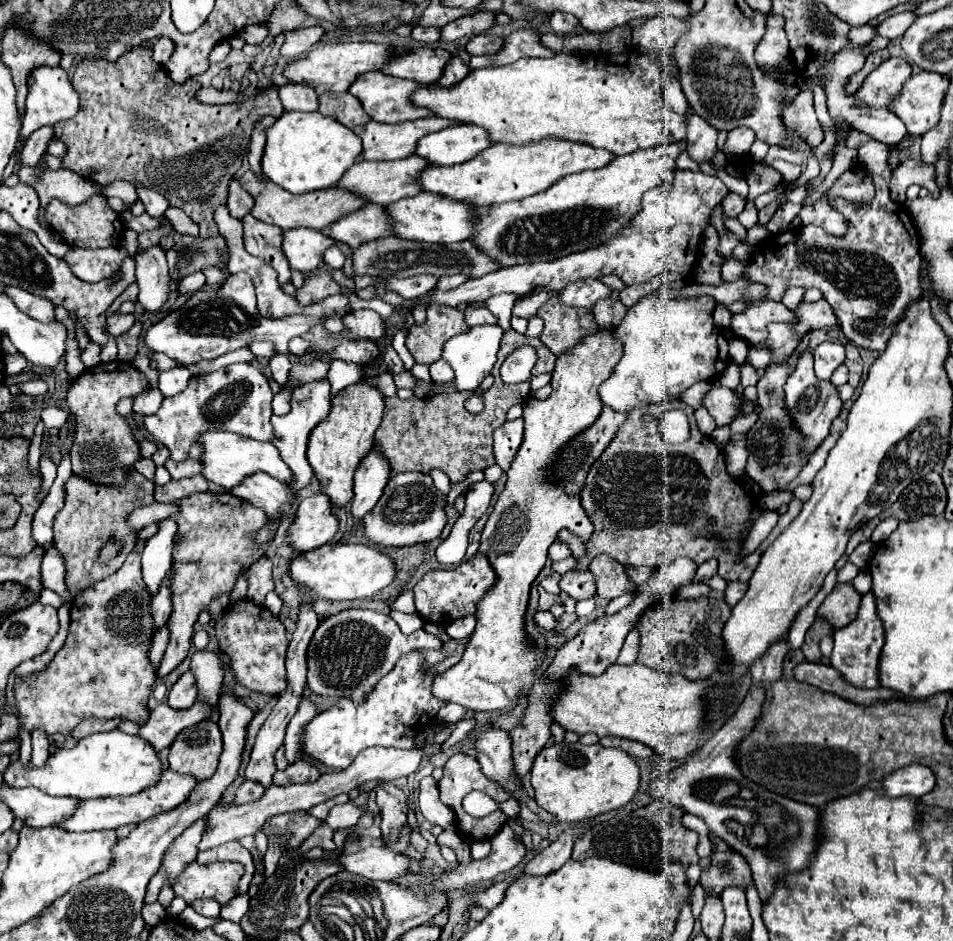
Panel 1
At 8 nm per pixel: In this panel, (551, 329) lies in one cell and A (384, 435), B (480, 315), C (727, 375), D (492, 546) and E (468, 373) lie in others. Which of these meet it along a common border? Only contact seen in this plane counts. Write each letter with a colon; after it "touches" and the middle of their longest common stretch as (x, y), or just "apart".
A: touches (546, 346)
B: apart
C: apart
D: touches (577, 343)
E: apart

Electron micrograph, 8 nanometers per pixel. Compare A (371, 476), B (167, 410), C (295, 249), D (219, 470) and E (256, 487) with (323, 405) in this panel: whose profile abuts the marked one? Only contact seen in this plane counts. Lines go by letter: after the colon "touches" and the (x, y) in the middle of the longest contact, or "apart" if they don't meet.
A: apart
B: touches (272, 427)
C: apart
D: touches (284, 461)
E: touches (290, 490)

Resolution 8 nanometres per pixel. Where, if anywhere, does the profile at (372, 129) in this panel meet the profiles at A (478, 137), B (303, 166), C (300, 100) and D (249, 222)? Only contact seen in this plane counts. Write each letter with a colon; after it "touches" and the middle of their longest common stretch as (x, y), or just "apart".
A: touches (432, 132)
B: touches (360, 141)
C: apart
D: apart

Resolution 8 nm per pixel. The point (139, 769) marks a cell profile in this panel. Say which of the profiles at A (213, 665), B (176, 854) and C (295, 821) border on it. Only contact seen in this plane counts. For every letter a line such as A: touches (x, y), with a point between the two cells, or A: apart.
A: apart
B: apart
C: apart

